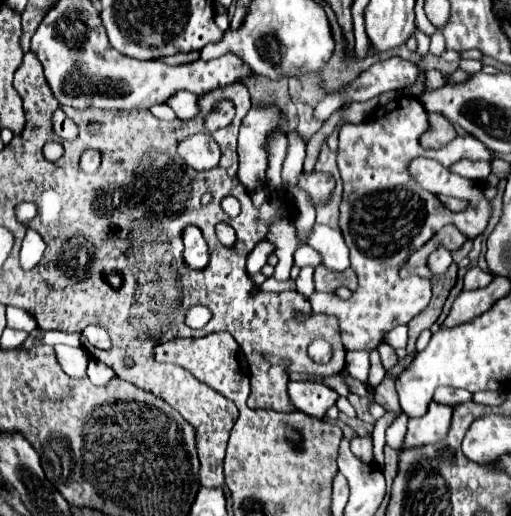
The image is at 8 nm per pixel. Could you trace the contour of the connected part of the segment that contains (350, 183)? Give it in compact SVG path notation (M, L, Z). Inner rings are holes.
M406 94L378 108L372 120L362 124L344 124L340 128L338 168L344 180L340 230L346 246L350 248L350 262L358 276L358 288L348 300L340 299L335 293L315 291L309 301L314 313L337 316L346 350L370 352L377 349L380 336L399 324L408 324L428 306L432 298L432 280L418 276L402 279L398 276L398 270L412 252L422 248L446 224L454 224L468 238L482 234L488 224L490 206L482 196L482 184L452 174L442 164L456 164L460 160L492 160L490 150L472 136L454 138L438 150L422 148L420 136L428 128L428 114L422 102ZM406 164L412 178L406 172ZM414 180L428 192L416 186ZM432 194L466 198L470 206L464 212L452 212L438 200L438 196Z

